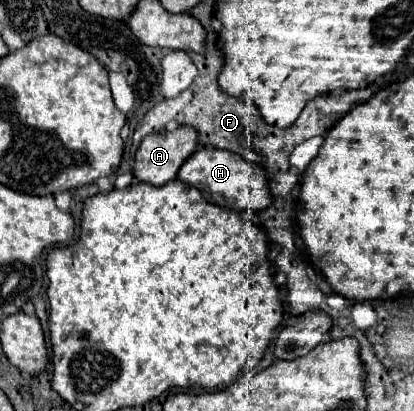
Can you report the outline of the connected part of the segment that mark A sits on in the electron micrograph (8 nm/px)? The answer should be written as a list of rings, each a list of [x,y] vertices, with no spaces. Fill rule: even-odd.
[[[179,126],[173,132],[157,132],[157,134],[145,136],[135,154],[135,166],[133,166],[135,180],[147,182],[153,186],[167,184],[169,180],[173,180],[177,176],[177,170],[181,168],[181,164],[195,152],[197,146],[199,146],[197,132],[193,132],[193,128],[185,128],[185,126]]]

